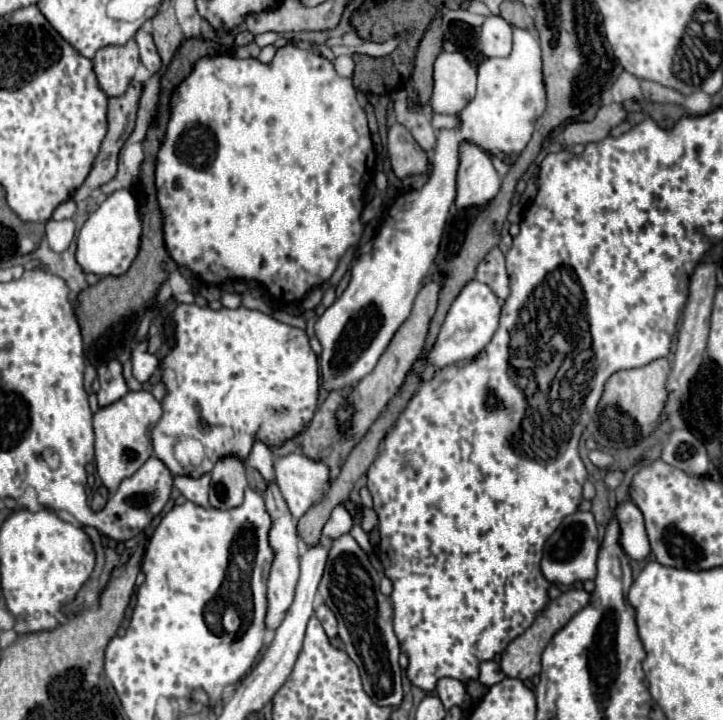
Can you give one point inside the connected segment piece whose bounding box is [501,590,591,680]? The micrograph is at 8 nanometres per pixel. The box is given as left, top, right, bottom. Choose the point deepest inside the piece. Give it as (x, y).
(522, 659)

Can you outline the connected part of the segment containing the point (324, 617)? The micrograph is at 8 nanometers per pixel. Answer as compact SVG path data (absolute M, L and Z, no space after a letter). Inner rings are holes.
M319 606L319 608L317 608L317 618L319 618L319 622L323 624L325 634L327 634L329 638L337 636L337 620L335 620L335 614L333 614L327 606Z

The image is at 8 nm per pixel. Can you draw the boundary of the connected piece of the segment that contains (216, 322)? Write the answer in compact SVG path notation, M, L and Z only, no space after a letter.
M177 304L173 320L175 344L161 362L167 396L163 398L163 416L153 428L153 452L173 476L185 474L171 454L175 436L189 434L201 440L207 454L201 466L211 472L213 466L227 456L235 456L245 462L257 438L261 438L269 448L279 448L309 426L319 400L319 358L311 350L305 330L287 326L269 314L249 310L245 306L235 310L211 310L207 306L199 308L197 304Z

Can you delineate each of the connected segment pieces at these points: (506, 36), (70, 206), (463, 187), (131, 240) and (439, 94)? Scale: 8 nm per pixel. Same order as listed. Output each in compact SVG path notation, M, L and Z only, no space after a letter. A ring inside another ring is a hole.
M489 16L481 28L479 40L481 54L487 58L509 56L511 52L511 26L501 16Z
M67 200L67 202L63 202L61 206L57 206L57 208L55 208L55 212L53 212L53 220L73 218L73 216L75 216L75 212L77 212L77 204L75 204L73 200Z
M473 142L459 146L457 170L457 208L487 204L501 188L501 178L493 168L489 156Z
M117 190L107 196L107 200L91 212L87 222L83 224L77 240L77 262L85 272L97 276L117 276L123 274L137 256L141 242L143 218L139 214L137 200L129 190Z
M441 52L435 60L435 88L431 108L435 114L457 116L477 90L477 72L461 52Z

